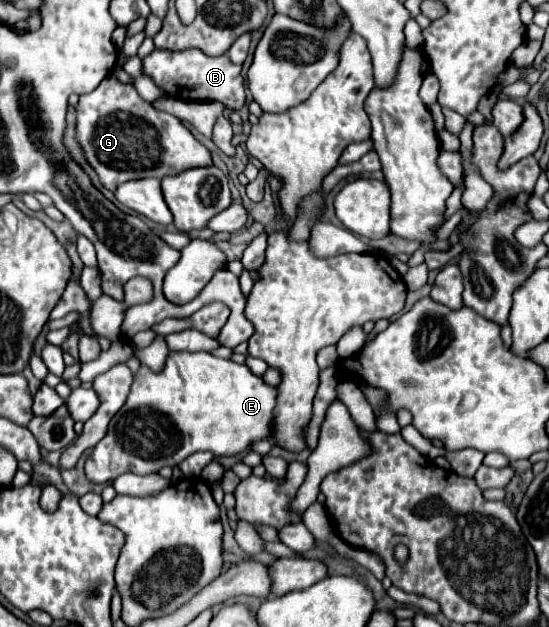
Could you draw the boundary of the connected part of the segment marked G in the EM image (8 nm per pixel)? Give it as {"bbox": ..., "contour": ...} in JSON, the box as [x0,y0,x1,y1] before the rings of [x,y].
{"bbox":[76,77,212,191],"contour":[[[114,77],[103,79],[94,93],[80,95],[76,105],[76,141],[108,191],[132,179],[162,179],[182,169],[212,165],[210,151],[178,117],[154,109],[152,103],[138,95],[134,85],[123,84]]]}

